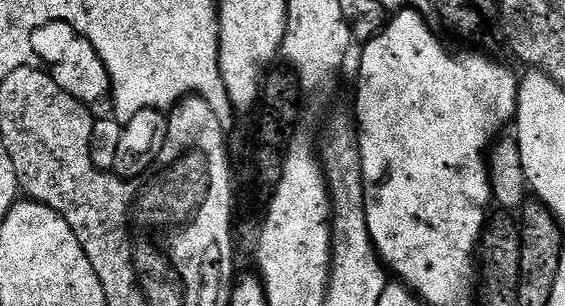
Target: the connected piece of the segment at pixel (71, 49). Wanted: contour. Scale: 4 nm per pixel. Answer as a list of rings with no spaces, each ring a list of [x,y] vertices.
[[[65,22],[41,25],[33,29],[29,36],[29,46],[34,56],[41,60],[49,69],[55,83],[73,95],[79,101],[88,105],[95,104],[103,95],[109,93],[109,73],[98,56],[93,44],[81,37]]]

